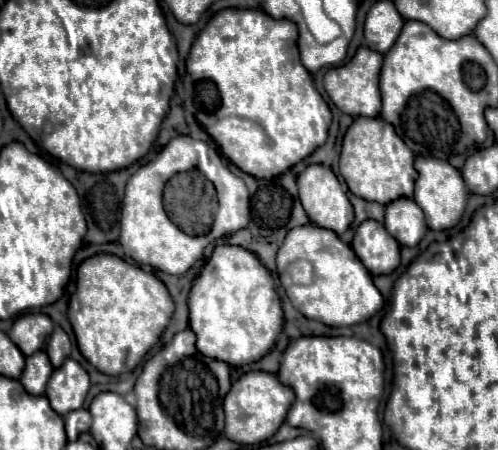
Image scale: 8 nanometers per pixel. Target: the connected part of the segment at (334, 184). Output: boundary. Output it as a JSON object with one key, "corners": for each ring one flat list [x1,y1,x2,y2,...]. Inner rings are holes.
{"corners":[[311,164,307,166,299,178,297,178,297,186,299,186,299,200,309,216,309,220,321,228,329,228,333,232,337,232,339,236,351,226,355,214,353,214,353,204,347,198,347,192,343,190,343,186,339,184,337,176,333,174,331,168,323,166,323,164]]}

